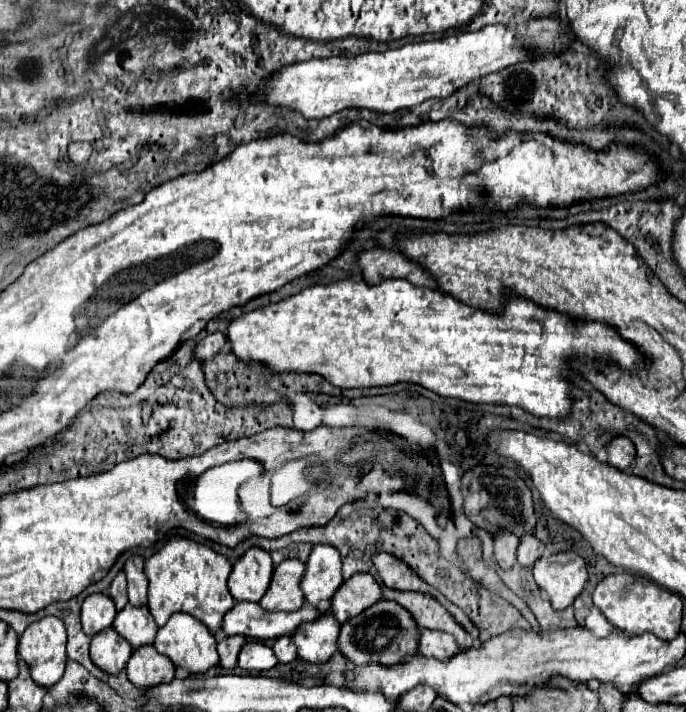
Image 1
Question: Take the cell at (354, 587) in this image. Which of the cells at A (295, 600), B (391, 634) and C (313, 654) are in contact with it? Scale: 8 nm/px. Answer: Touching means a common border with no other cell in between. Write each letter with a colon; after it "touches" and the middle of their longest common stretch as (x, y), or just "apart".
A: apart
B: touches (362, 610)
C: touches (334, 616)

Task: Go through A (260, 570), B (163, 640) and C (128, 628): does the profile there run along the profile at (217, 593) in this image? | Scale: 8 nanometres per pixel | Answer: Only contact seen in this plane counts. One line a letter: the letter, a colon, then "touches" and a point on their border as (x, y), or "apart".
A: touches (227, 583)
B: touches (191, 616)
C: touches (152, 615)

